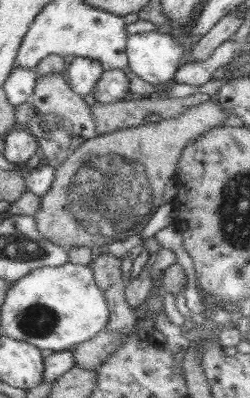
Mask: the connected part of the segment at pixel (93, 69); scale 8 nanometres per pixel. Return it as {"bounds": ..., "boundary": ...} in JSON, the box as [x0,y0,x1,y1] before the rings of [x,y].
{"bounds":[63,57,103,96],"boundary":[[[75,57],[73,62],[67,65],[63,75],[75,93],[85,96],[93,91],[103,72],[99,61],[87,57]]]}

